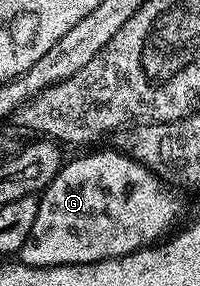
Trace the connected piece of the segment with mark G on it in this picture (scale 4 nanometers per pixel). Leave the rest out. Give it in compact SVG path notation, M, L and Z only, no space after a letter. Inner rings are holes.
M98 150L95 154L86 154L71 162L69 159L63 165L62 171L41 191L32 232L28 240L24 240L24 248L20 248L17 261L25 266L48 268L102 262L105 258L123 258L125 254L163 241L179 225L183 191L169 182L163 182L147 166L118 150Z

